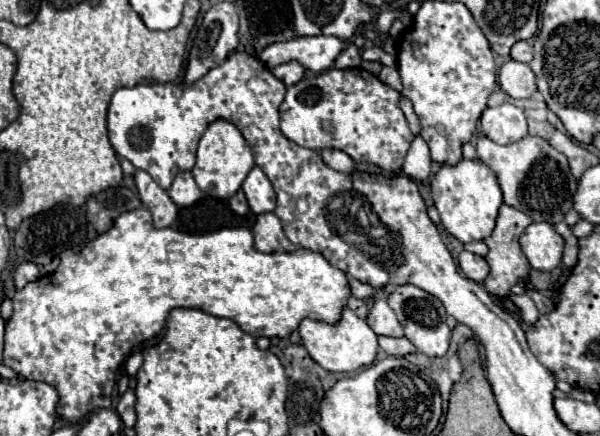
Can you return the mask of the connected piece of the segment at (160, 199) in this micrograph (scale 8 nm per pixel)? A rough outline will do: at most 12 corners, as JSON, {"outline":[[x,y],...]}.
{"outline":[[146,171],[134,179],[140,201],[160,229],[174,225],[179,209]]}

